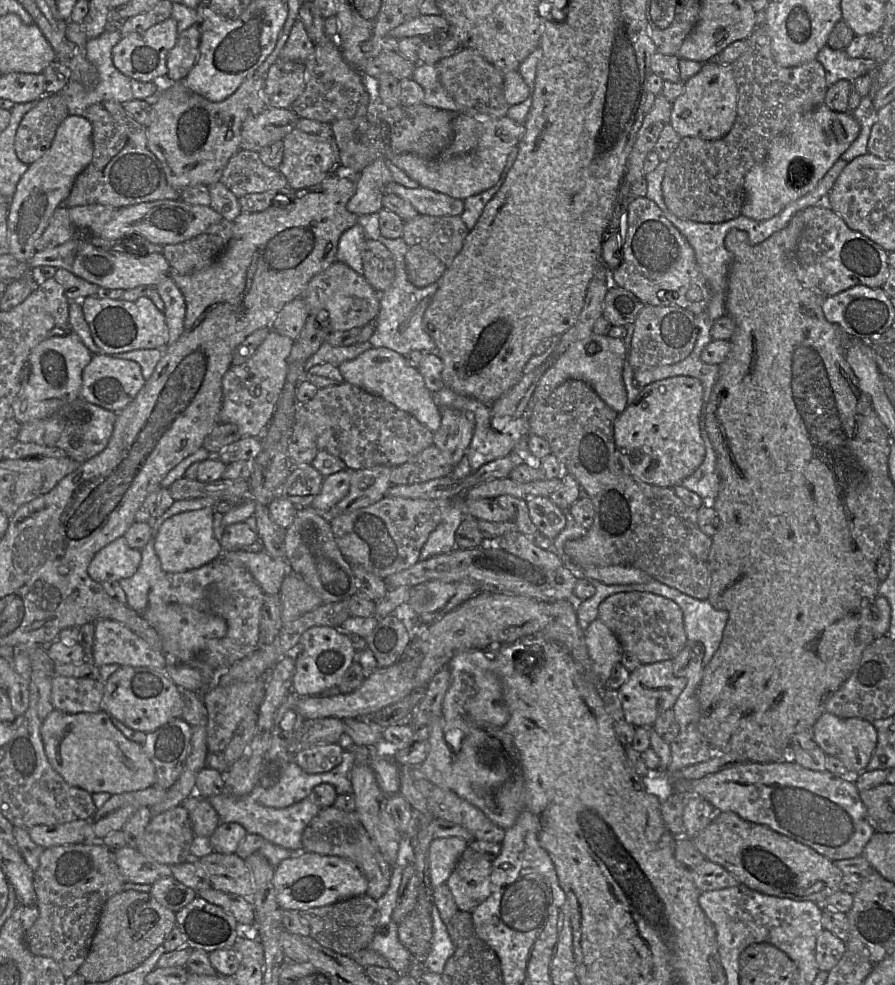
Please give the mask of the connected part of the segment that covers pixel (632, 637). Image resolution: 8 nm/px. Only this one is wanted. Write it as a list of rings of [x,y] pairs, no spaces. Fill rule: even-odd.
[[[639,590],[614,593],[600,603],[598,612],[599,619],[615,633],[623,650],[634,654],[641,663],[674,659],[688,642],[680,606],[662,595]]]

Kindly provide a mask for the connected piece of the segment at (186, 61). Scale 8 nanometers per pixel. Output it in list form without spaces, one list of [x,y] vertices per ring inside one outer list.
[[[192,26],[179,33],[176,45],[170,50],[167,57],[168,82],[183,80],[195,65],[199,57],[201,30]]]

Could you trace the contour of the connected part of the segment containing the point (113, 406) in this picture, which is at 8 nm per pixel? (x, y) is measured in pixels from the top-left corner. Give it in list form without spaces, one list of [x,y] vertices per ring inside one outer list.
[[[95,354],[82,373],[82,399],[106,410],[119,413],[137,396],[145,384],[141,366],[131,360],[116,358],[109,354]]]

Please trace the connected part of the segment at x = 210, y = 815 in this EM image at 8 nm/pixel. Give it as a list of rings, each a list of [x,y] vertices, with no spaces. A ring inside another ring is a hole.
[[[194,793],[182,805],[189,814],[195,835],[210,838],[221,820],[207,798]]]

